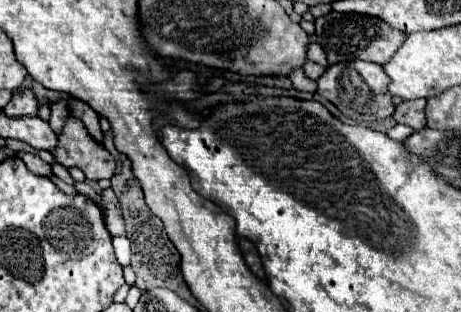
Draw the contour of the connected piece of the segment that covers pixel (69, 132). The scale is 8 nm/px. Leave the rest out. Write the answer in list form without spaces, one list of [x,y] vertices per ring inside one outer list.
[[[67,118],[65,128],[59,134],[59,146],[51,154],[65,168],[81,168],[91,182],[111,178],[115,172],[111,154],[89,136],[83,122],[77,118]]]

